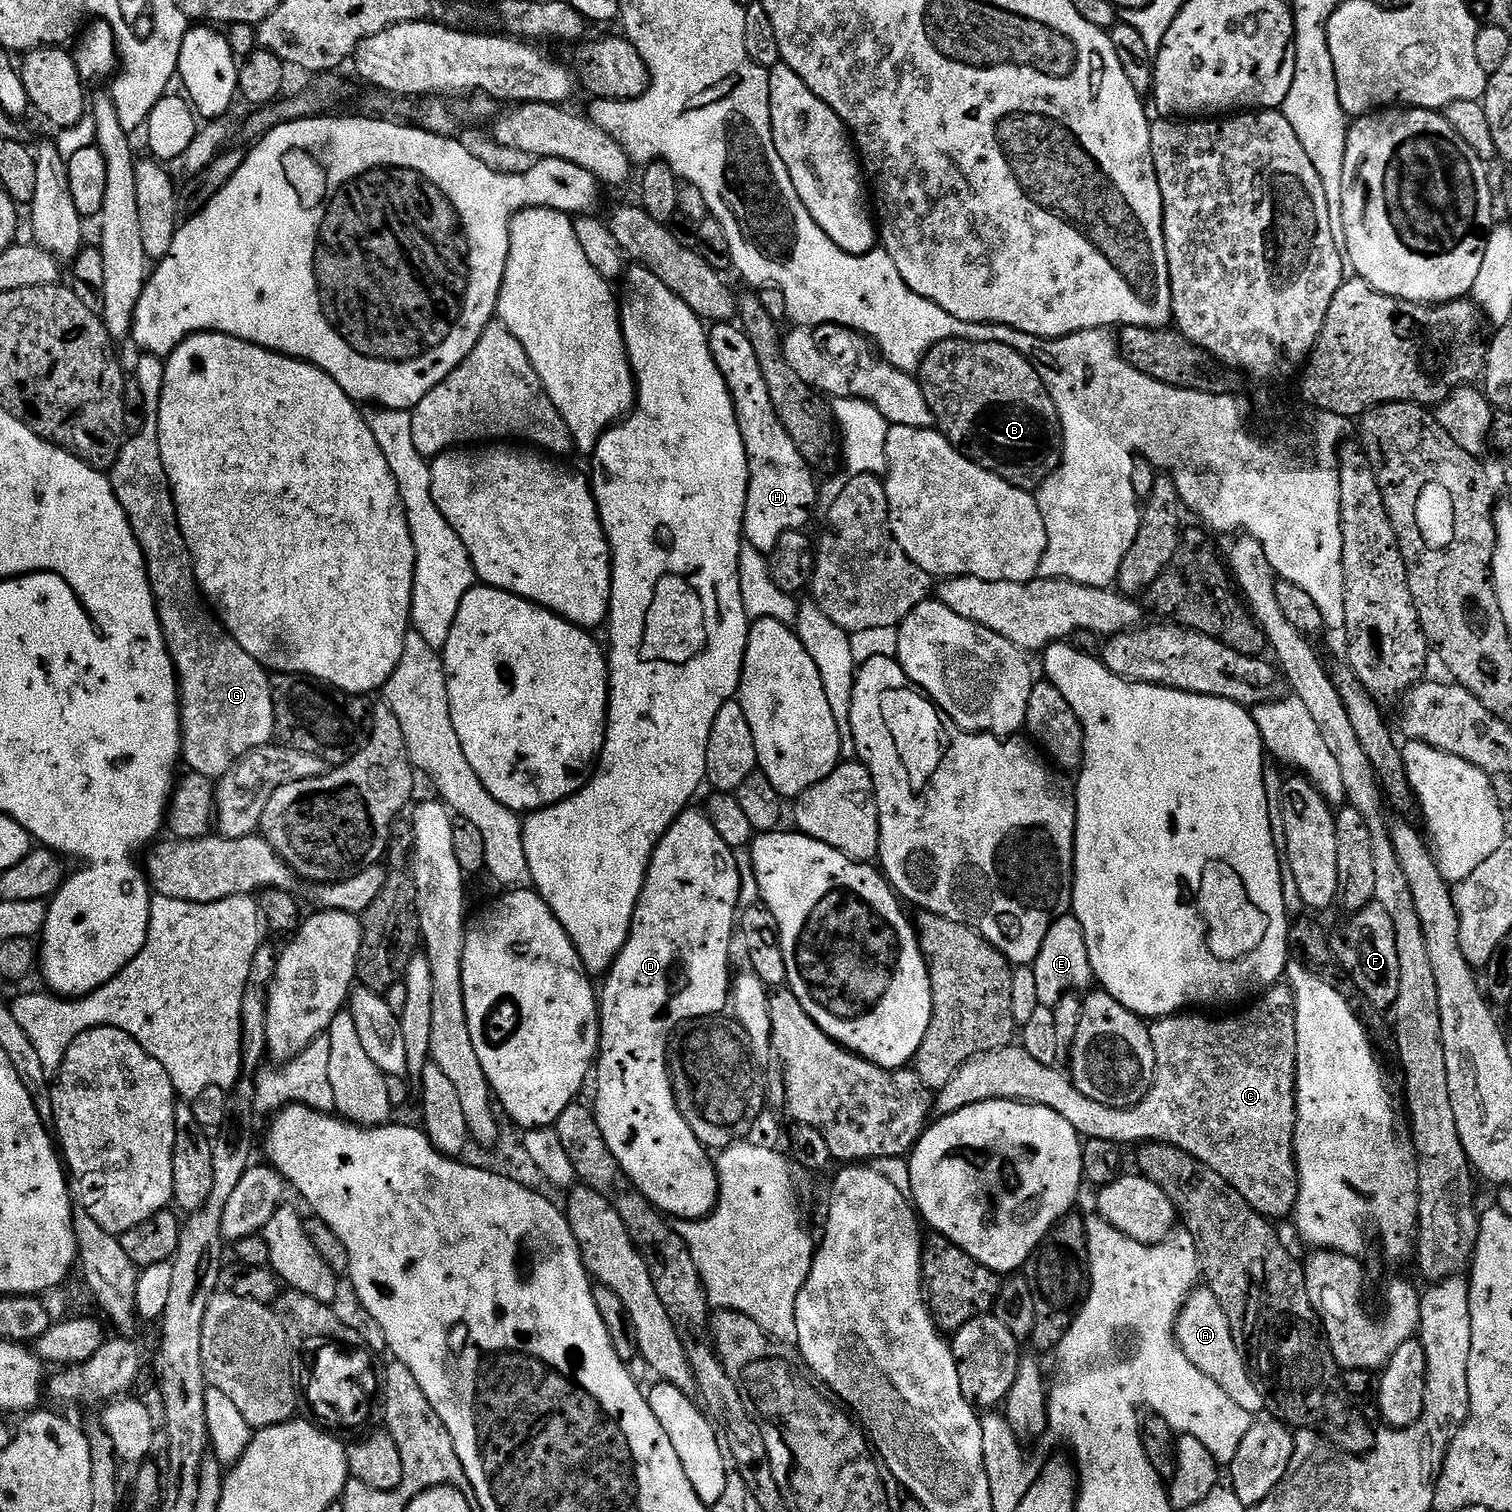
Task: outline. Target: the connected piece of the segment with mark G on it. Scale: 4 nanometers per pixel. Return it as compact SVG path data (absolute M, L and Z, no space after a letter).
M147 354L139 357L141 360L136 364L136 384L140 387L140 396L144 399L144 425L140 428L140 433L137 436L129 435L124 442L124 448L118 454L116 465L110 469L110 479L112 481L112 489L118 498L118 502L122 506L122 510L126 510L130 526L134 530L134 538L138 538L138 542L144 551L146 558L146 566L148 567L148 581L152 587L154 594L154 602L158 610L158 618L162 626L162 634L164 641L168 647L168 653L172 659L172 664L176 667L176 674L180 686L180 723L182 725L182 756L186 761L187 767L191 771L198 774L206 774L213 778L225 776L232 771L232 765L236 761L241 760L256 748L262 748L271 745L274 740L276 731L276 702L274 699L274 684L270 679L269 673L266 671L263 664L259 664L254 658L250 658L250 654L246 654L246 650L242 650L242 646L238 646L238 642L231 634L226 631L224 625L210 611L209 605L206 603L201 590L200 583L196 580L196 571L194 570L194 562L190 550L186 546L186 538L182 538L182 530L178 526L178 514L176 513L176 503L172 497L172 484L166 478L166 466L162 466L162 450L158 446L158 406L160 405L160 391L164 385L164 365L165 361L158 356L150 356Z

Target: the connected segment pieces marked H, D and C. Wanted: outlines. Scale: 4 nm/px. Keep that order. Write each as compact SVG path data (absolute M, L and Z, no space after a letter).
M716 322L708 333L710 354L726 378L728 393L736 403L738 426L742 430L742 442L748 455L748 497L744 511L744 540L754 550L767 554L774 550L778 538L787 532L798 532L812 516L816 504L816 484L806 458L794 446L794 438L786 434L786 426L770 402L770 390L766 390L766 378L762 378L762 366L758 366L758 354L750 346L750 338L743 328L732 322Z
M685 810L679 818L670 826L670 830L666 830L666 834L658 842L658 846L652 855L652 861L648 867L646 874L646 882L642 886L642 894L638 898L638 906L634 910L634 918L630 926L630 934L626 946L622 946L622 950L618 954L616 961L612 963L611 968L608 969L606 975L603 977L604 989L601 987L598 992L598 1003L600 1005L600 1051L596 1058L594 1065L594 1084L596 1080L596 1104L594 1103L594 1111L596 1114L596 1121L602 1130L602 1138L606 1138L606 1146L610 1146L610 1154L614 1154L614 1158L618 1158L618 1162L622 1166L622 1170L630 1178L630 1182L634 1182L634 1186L641 1194L646 1197L656 1208L659 1208L661 1213L667 1214L669 1217L676 1220L702 1220L708 1216L716 1208L716 1203L720 1201L720 1179L716 1176L716 1166L713 1157L710 1155L709 1149L701 1144L699 1138L694 1134L694 1130L690 1130L690 1126L686 1122L686 1118L682 1118L682 1114L676 1108L676 1099L674 1098L674 1090L672 1089L672 1075L668 1072L668 1044L672 1040L672 1034L685 1024L687 1020L701 1020L703 1016L717 1015L720 1007L727 1007L730 1002L730 980L728 984L728 963L732 960L732 936L734 940L734 933L738 928L738 909L740 908L740 879L738 878L738 862L736 861L736 854L733 848L726 846L726 842L722 842L722 838L718 835L718 830L714 830L714 826L710 822L710 818L703 811L692 812L693 810Z
M1281 982L1267 989L1259 999L1252 1003L1247 1005L1249 1008L1237 1020L1207 1020L1204 1016L1192 1016L1196 1014L1177 1014L1153 1019L1148 1024L1148 1033L1150 1034L1150 1042L1154 1046L1156 1077L1144 1101L1134 1105L1133 1108L1107 1108L1102 1106L1102 1102L1094 1102L1094 1098L1086 1098L1086 1094L1077 1090L1076 1085L1072 1083L1071 1075L1067 1071L1059 1072L1059 1067L1037 1062L1034 1058L1030 1058L1030 1054L1026 1054L1026 1050L1022 1046L1009 1046L993 1052L983 1052L981 1056L976 1056L963 1064L958 1070L958 1074L954 1074L954 1078L950 1078L950 1082L946 1082L946 1086L942 1086L935 1093L935 1111L940 1116L949 1116L966 1106L974 1106L978 1102L990 1102L991 1100L1020 1100L1024 1104L1046 1106L1050 1110L1054 1110L1054 1114L1062 1114L1062 1118L1066 1118L1066 1122L1070 1122L1070 1126L1074 1126L1076 1133L1084 1140L1105 1140L1121 1146L1127 1146L1127 1144L1139 1146L1149 1142L1153 1144L1172 1144L1176 1148L1186 1150L1186 1154L1190 1154L1198 1162L1210 1166L1210 1170L1214 1170L1214 1174L1222 1174L1222 1178L1226 1178L1226 1182L1234 1190L1238 1190L1238 1194L1242 1194L1242 1198L1247 1200L1257 1198L1256 1196L1288 1196L1288 1198L1294 1198L1300 1189L1300 1179L1296 1169L1296 1147L1294 1146L1294 1138L1296 1137L1296 1055L1298 1054L1296 999L1291 987L1287 983Z

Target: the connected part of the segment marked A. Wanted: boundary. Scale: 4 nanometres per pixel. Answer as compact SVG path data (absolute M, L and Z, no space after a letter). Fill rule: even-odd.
M1207 1286L1197 1287L1188 1296L1188 1301L1180 1310L1180 1316L1176 1320L1176 1340L1180 1349L1206 1374L1206 1378L1212 1378L1232 1401L1238 1402L1242 1410L1253 1414L1260 1414L1265 1411L1262 1394L1258 1394L1258 1385L1252 1381L1252 1375L1248 1373L1248 1366L1244 1363L1244 1355L1238 1350L1238 1346L1232 1337L1230 1322L1218 1306L1218 1298ZM1260 1412L1260 1413L1259 1413Z

